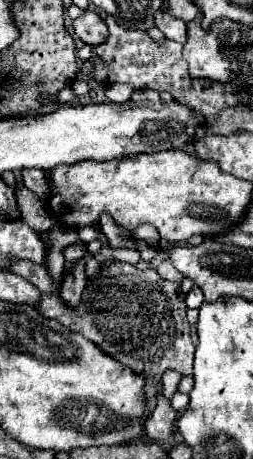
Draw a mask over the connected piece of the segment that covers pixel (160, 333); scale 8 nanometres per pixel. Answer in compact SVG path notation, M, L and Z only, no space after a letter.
M115 262L107 268L101 268L97 278L87 286L81 306L69 308L57 294L43 294L39 302L39 312L47 318L53 318L67 326L73 332L79 332L81 336L93 340L103 352L111 354L121 364L129 366L137 374L145 378L145 392L147 402L151 408L155 408L155 382L163 376L165 370L177 370L179 374L191 374L191 324L187 322L187 306L177 296L179 282L167 282L163 280L155 270L139 270L125 262Z

